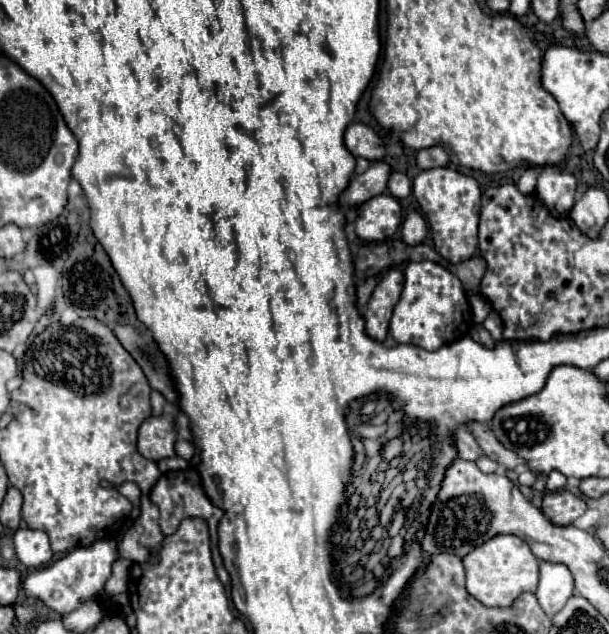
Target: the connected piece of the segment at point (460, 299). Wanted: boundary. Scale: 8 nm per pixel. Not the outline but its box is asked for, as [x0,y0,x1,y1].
[389,262,473,350]

